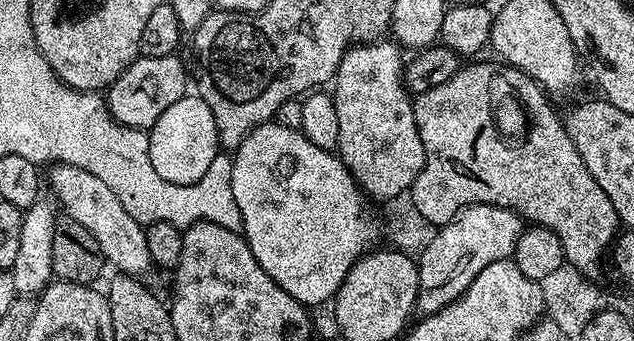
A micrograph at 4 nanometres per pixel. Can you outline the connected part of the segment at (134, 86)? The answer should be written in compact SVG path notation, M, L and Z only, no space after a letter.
M180 56L171 57L142 57L130 63L121 72L119 79L115 79L107 90L107 104L109 114L113 120L126 125L132 129L144 129L146 131L153 128L153 124L179 99L187 95L191 81L185 78L185 65L180 61Z

